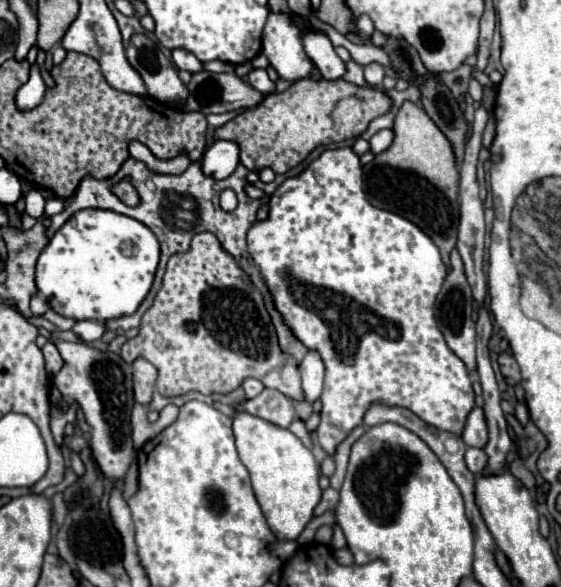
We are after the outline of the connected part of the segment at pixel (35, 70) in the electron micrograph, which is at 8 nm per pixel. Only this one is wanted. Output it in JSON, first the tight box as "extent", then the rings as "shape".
{"extent":[17,64,45,110],"shape":[[[31,64],[31,72],[29,72],[29,80],[19,88],[17,92],[17,108],[19,110],[31,110],[37,104],[41,104],[43,94],[45,94],[45,82],[41,78],[39,66]]]}

